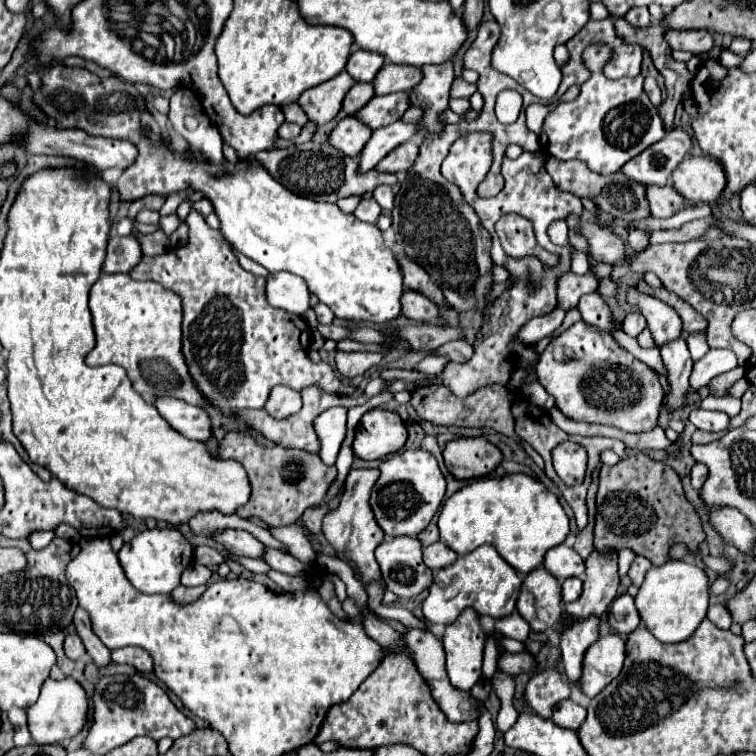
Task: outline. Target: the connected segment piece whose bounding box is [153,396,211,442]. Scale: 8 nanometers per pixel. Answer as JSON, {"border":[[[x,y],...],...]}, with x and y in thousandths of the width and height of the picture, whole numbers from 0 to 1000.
{"border":[[[224,524],[208,526],[202,537],[237,574],[263,585],[271,585],[279,577],[279,558],[269,540],[253,537],[247,532],[237,532]]]}

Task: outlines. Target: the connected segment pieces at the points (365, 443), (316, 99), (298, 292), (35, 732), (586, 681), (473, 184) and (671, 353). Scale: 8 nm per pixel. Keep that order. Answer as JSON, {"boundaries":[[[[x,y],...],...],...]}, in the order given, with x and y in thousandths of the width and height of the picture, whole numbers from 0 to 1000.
{"boundaries":[[[[488,542],[470,571],[467,598],[478,608],[499,608],[528,598],[538,585],[536,558],[525,545]]],[[[454,93],[435,108],[427,108],[427,111],[401,122],[396,130],[396,138],[406,148],[409,159],[419,161],[422,167],[433,164],[448,151],[454,127],[459,127],[459,122],[464,119],[467,111],[470,111],[470,106],[464,106],[462,95]]],[[[382,360],[353,365],[353,394],[364,407],[374,407],[393,418],[401,418],[409,410],[406,376]]],[[[62,899],[54,907],[52,926],[36,937],[36,960],[46,984],[73,984],[83,976],[97,976],[110,960],[115,950],[115,921],[112,913],[97,899]]],[[[819,839],[795,841],[771,870],[771,894],[769,915],[776,921],[790,921],[824,884],[829,857],[827,847]]],[[[626,175],[626,177],[610,180],[597,193],[591,209],[586,212],[583,228],[594,241],[599,241],[610,249],[610,257],[618,265],[620,257],[631,257],[631,243],[644,233],[649,214],[652,214],[652,180],[647,175]]],[[[898,444],[898,450],[877,455],[877,460],[872,460],[872,463],[874,463],[874,471],[877,471],[880,487],[885,489],[882,505],[885,505],[888,521],[885,521],[885,526],[880,526],[880,534],[885,540],[896,540],[896,537],[906,534],[906,526],[911,521],[909,519],[909,513],[911,513],[911,492],[917,487],[906,444]]]]}

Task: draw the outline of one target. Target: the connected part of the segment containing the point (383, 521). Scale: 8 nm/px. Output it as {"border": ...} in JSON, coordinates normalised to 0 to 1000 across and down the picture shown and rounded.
{"border":[[[560,593],[536,595],[509,606],[501,622],[504,630],[496,638],[488,661],[501,698],[512,712],[554,706],[560,698],[565,698],[589,656],[589,630],[583,627],[575,603]]]}

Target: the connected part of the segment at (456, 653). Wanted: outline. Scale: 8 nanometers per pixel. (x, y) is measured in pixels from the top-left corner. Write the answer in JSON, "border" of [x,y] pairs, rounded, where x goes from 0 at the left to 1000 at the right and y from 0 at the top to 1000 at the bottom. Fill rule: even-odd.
{"border":[[[615,807],[602,825],[589,831],[589,884],[602,910],[623,913],[623,907],[636,897],[642,847],[644,841],[636,833],[634,815],[626,807]]]}

